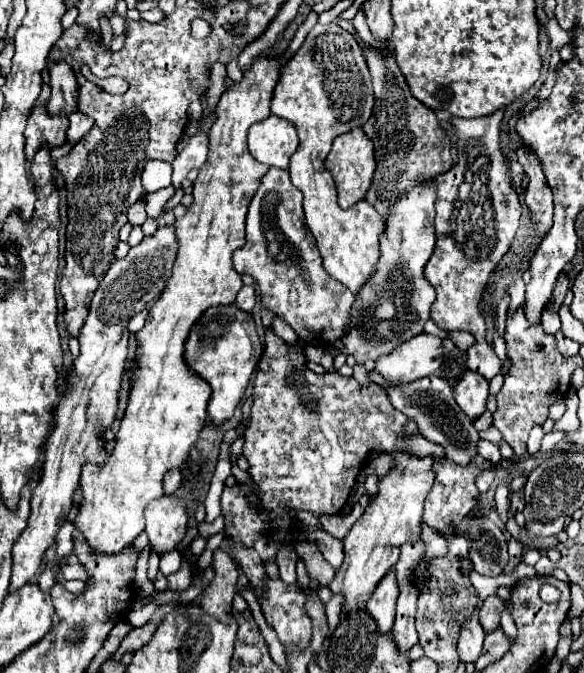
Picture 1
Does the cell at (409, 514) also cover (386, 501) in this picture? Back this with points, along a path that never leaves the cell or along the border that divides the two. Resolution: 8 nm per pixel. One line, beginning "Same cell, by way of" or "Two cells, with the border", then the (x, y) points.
Same cell, by way of (394, 516)

